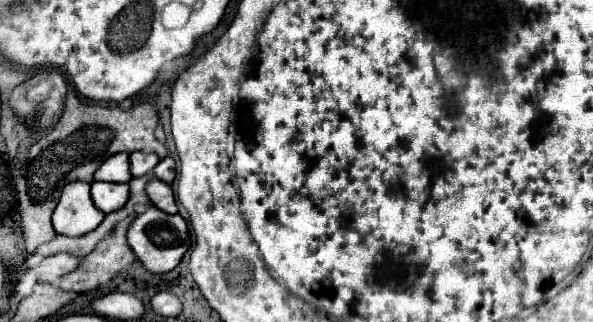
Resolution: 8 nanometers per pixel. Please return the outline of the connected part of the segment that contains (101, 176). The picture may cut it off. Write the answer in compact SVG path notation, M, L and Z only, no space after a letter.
M117 153L101 163L95 171L95 181L109 181L109 183L127 183L131 181L129 173L129 155Z

